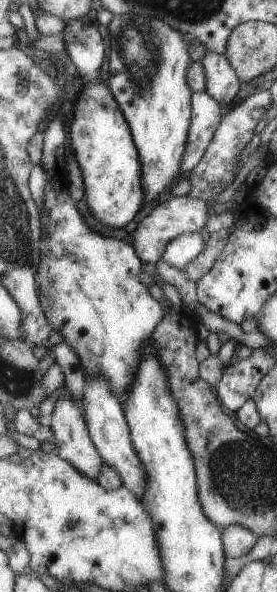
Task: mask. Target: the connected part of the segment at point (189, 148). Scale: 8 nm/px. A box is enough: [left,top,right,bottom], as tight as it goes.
[181,90,226,177]

